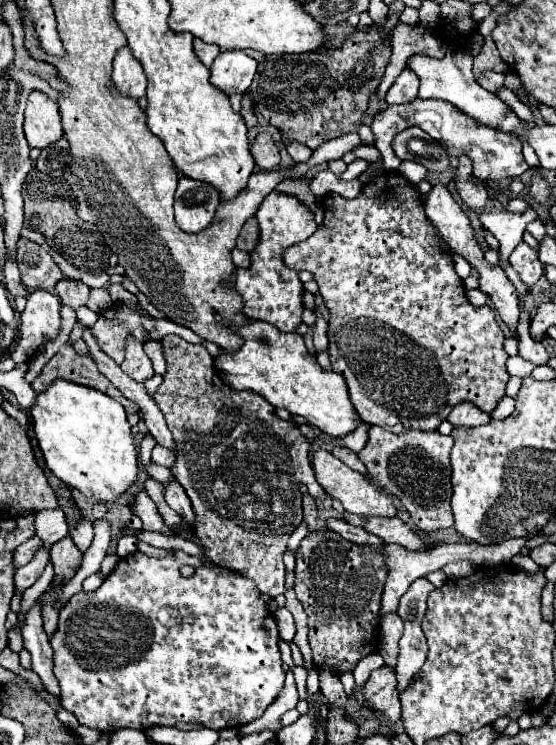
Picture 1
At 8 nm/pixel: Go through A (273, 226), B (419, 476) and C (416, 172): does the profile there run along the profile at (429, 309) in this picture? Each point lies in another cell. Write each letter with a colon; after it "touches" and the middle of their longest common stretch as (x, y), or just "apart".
A: touches (290, 246)
B: touches (402, 432)
C: touches (405, 178)

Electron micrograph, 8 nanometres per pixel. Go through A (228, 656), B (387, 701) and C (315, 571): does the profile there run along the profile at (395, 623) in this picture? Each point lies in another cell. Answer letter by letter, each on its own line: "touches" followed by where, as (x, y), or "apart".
A: apart
B: touches (389, 666)
C: touches (378, 635)

